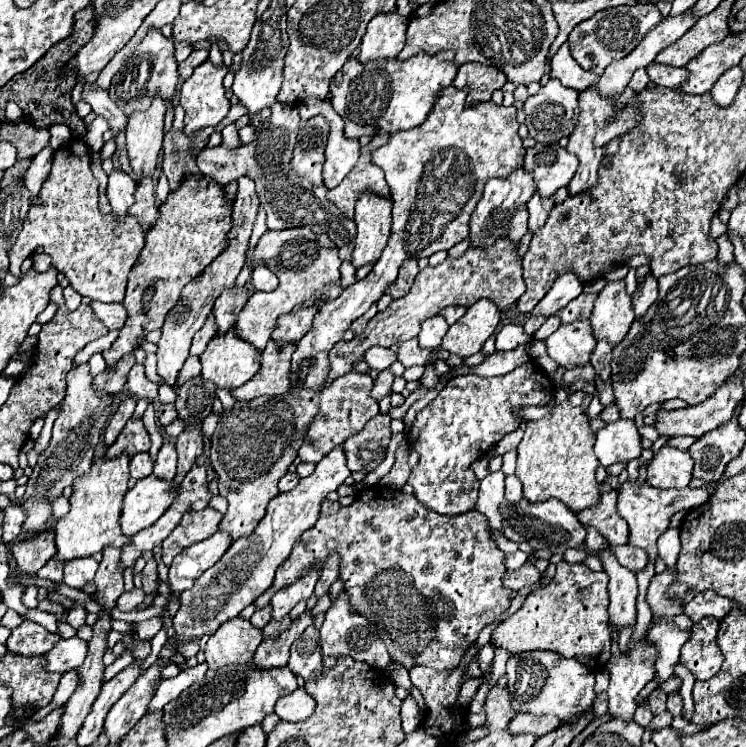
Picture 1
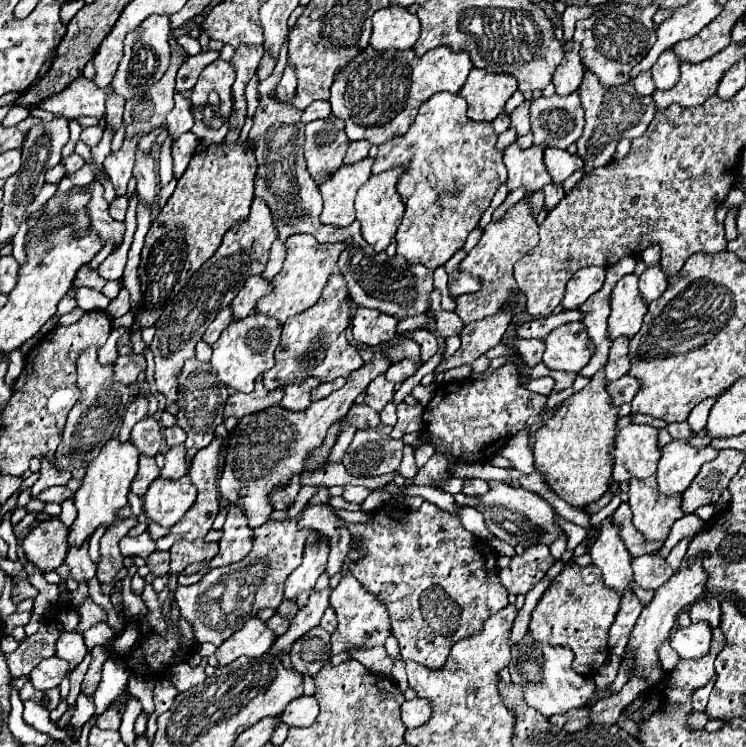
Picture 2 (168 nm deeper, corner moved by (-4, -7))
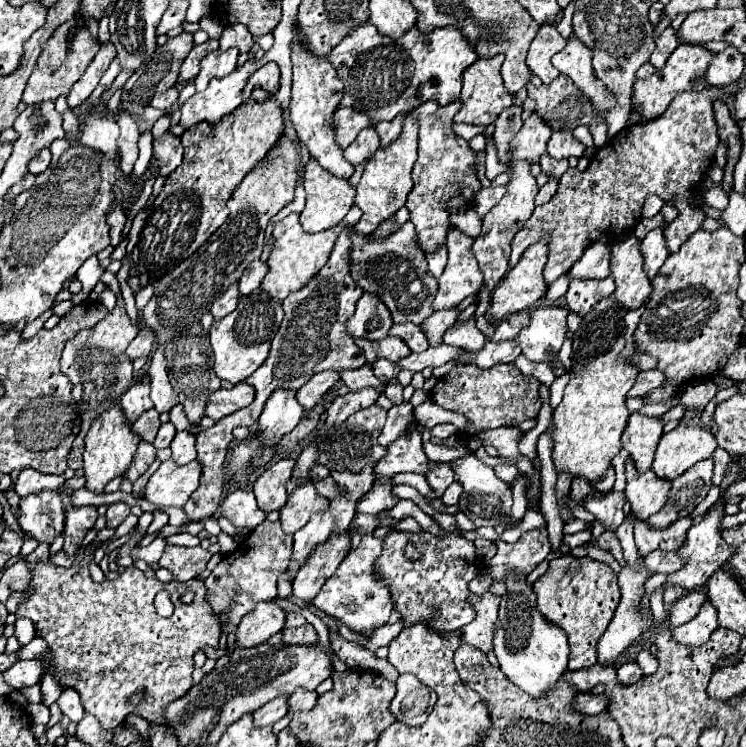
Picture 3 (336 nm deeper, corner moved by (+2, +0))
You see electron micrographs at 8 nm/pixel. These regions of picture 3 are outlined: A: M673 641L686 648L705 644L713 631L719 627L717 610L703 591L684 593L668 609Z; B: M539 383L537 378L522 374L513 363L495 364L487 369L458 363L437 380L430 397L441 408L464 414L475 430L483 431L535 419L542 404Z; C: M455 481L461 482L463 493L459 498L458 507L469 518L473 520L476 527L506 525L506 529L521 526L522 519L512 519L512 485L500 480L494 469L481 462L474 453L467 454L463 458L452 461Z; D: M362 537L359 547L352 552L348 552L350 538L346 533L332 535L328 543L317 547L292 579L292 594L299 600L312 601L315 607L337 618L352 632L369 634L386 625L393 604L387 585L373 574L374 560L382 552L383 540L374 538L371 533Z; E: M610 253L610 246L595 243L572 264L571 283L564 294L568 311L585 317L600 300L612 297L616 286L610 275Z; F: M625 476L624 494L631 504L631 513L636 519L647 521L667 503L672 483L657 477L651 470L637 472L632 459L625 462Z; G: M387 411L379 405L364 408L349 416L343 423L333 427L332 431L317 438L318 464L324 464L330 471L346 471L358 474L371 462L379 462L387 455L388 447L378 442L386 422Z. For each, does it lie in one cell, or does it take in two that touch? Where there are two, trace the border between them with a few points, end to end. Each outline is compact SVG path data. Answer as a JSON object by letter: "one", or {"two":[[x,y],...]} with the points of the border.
{"A":{"two":[[707,601],[692,618],[684,623],[672,626]]},"B":"one","C":"one","D":{"two":[[348,552],[334,572],[322,584],[312,601]]},"E":{"two":[[610,275],[600,279],[580,279],[571,282]]},"F":"one","G":"one"}

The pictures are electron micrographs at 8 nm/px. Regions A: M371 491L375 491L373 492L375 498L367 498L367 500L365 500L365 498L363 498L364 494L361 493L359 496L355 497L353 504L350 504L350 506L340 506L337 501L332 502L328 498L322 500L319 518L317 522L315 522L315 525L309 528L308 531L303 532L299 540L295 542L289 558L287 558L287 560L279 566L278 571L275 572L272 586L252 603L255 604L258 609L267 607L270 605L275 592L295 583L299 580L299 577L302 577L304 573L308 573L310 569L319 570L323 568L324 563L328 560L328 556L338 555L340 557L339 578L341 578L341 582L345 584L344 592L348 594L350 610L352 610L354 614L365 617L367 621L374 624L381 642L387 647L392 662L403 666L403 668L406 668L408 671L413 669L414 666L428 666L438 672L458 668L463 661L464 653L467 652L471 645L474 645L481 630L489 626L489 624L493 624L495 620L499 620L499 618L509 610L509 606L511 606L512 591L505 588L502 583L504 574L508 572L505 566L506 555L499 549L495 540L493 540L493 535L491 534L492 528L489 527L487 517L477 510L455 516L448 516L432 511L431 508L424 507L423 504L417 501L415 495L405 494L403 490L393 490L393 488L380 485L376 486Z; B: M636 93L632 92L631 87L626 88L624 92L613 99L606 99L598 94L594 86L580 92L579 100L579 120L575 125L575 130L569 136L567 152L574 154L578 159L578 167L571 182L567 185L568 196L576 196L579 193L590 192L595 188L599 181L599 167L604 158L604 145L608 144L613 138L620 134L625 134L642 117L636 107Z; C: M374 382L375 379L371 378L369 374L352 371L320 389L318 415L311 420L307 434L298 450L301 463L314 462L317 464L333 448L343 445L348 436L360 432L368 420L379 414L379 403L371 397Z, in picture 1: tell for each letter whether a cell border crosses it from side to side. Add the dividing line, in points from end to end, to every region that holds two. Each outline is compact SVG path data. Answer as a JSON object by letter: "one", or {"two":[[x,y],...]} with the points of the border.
{"A":"one","B":"one","C":"one"}

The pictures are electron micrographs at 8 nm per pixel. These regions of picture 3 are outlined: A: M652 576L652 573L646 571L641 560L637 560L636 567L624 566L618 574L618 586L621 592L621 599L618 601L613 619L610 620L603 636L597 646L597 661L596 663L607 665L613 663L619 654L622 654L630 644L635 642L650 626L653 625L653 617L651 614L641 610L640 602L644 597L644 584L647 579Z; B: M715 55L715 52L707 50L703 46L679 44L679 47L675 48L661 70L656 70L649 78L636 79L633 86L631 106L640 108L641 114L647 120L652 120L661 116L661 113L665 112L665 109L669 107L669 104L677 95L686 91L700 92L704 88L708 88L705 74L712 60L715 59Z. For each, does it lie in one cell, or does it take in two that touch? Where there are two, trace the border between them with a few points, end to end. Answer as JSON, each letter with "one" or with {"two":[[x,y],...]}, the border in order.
{"A":"one","B":"one"}

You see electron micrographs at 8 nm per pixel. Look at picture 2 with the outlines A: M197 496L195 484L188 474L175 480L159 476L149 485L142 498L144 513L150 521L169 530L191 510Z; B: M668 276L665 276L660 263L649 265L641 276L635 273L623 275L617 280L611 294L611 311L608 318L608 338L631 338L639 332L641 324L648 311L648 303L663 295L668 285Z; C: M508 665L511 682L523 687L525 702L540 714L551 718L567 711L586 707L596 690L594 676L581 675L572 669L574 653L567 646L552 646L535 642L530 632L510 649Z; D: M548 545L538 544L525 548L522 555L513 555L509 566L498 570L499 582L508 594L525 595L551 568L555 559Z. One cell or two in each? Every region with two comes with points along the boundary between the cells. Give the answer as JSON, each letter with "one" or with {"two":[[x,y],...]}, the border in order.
{"A":"one","B":{"two":[[639,276],[637,282],[639,293],[647,304]]},"C":"one","D":"one"}

